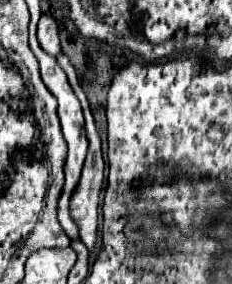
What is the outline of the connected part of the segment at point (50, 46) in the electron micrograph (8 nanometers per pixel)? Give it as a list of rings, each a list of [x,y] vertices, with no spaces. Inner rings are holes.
[[[41,16],[39,26],[37,26],[37,40],[39,40],[41,48],[45,52],[49,52],[49,56],[55,58],[61,52],[59,36],[57,36],[57,24],[51,16]]]

